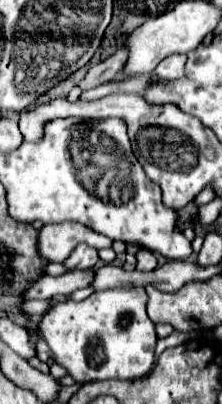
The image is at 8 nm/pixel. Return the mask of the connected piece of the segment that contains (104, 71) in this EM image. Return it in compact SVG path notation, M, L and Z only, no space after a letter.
M121 47L109 59L105 59L105 61L101 61L97 65L91 65L85 79L79 83L79 87L83 91L87 91L87 89L93 89L93 87L97 87L101 83L113 81L119 75L119 71L125 67L125 61L127 61L127 53Z

